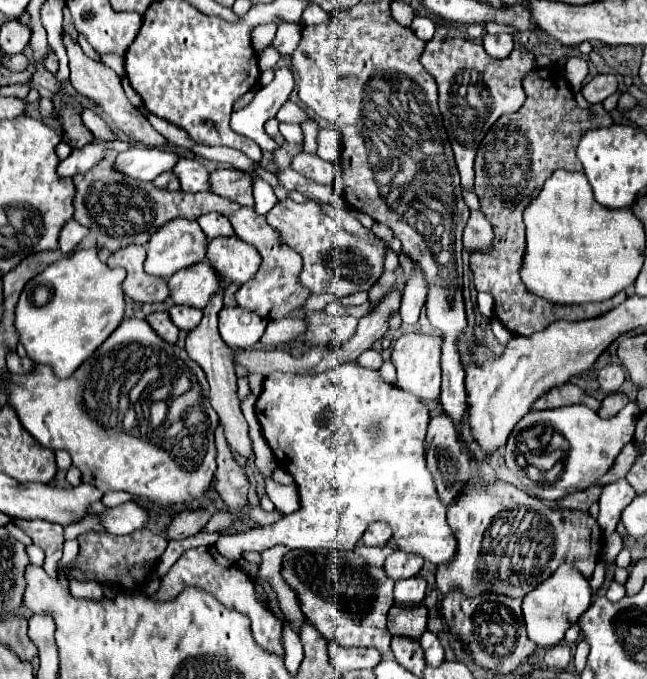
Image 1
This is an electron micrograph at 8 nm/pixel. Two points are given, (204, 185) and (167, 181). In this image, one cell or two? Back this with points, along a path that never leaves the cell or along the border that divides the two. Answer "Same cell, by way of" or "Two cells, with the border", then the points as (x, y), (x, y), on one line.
Two cells, with the border (173, 171), (174, 174), (176, 174), (176, 176), (178, 177), (178, 180), (180, 181), (181, 189)

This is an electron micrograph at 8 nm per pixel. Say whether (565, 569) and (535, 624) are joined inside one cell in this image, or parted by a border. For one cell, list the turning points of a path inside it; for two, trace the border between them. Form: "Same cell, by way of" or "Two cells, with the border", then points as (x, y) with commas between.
Same cell, by way of (555, 597)

